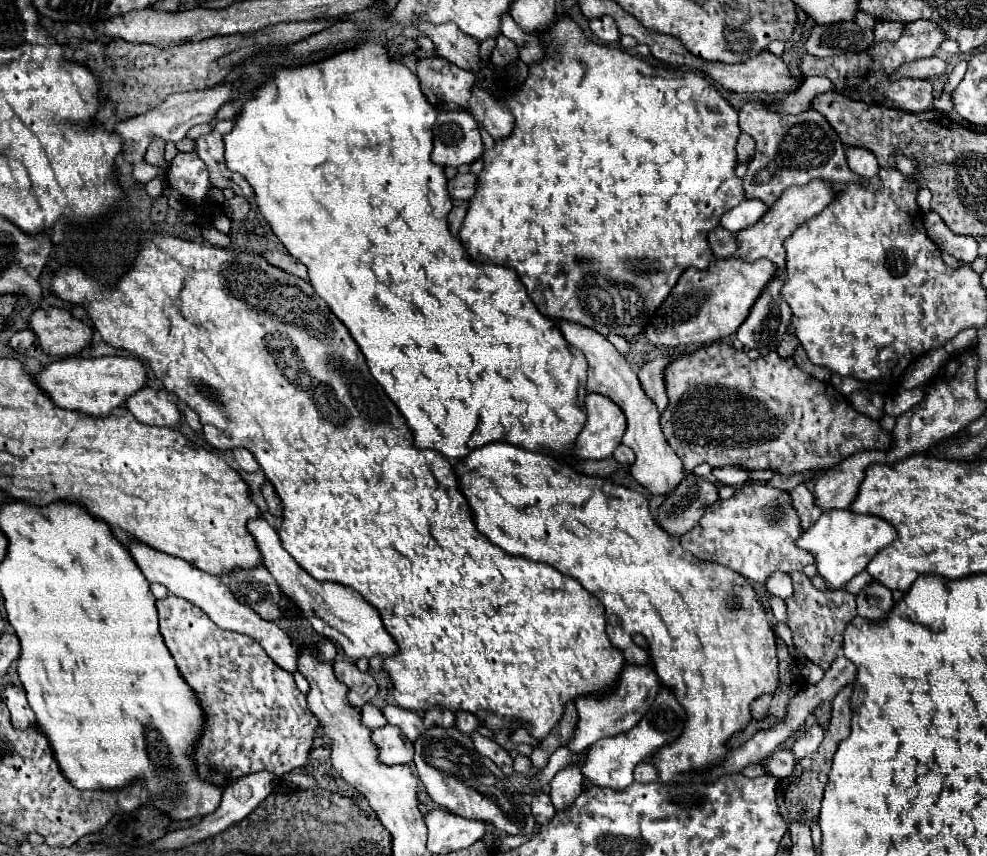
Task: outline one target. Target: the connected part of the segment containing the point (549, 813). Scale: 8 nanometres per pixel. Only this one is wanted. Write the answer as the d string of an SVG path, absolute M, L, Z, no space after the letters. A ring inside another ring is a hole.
M538 792L534 794L534 800L532 800L532 814L534 814L534 820L538 824L548 824L554 816L556 808L552 806L550 802L550 796L544 794L544 792Z

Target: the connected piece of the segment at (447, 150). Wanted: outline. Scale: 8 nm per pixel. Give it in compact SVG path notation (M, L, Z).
M466 110L440 112L432 128L432 134L432 160L440 166L472 164L484 152L478 122Z

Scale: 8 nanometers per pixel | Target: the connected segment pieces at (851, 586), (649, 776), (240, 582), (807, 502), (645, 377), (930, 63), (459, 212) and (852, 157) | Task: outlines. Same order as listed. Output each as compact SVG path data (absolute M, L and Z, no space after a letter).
M862 572L862 574L854 576L844 588L846 588L848 592L852 592L852 594L858 594L858 592L862 592L862 588L866 588L866 586L872 584L872 582L874 582L874 578L872 578L868 572Z
M646 760L642 764L638 764L638 768L634 770L634 782L640 782L640 784L648 784L648 782L658 782L658 776L656 776L656 770L654 766Z
M258 566L254 570L234 570L226 582L234 596L238 596L242 604L254 608L254 612L258 612L258 616L262 616L264 620L282 618L282 588L264 566Z
M796 486L794 490L790 490L792 494L792 500L794 500L794 508L802 520L802 528L810 528L816 520L818 520L818 506L816 506L816 500L814 500L814 494L804 486Z
M662 356L662 358L646 362L638 370L638 380L640 380L642 388L656 402L656 408L660 412L664 412L664 408L668 406L668 394L666 394L666 382L664 382L664 378L666 378L666 368L670 366L670 362L674 358L678 358L678 356Z
M930 56L930 58L914 60L914 62L906 64L906 66L902 66L902 68L894 74L894 78L898 78L898 76L910 76L910 78L936 78L936 74L942 76L942 74L946 72L946 66L948 66L948 64L946 64L942 58Z
M462 202L462 204L456 204L456 206L452 208L452 212L450 212L450 216L448 216L448 224L450 224L452 236L458 236L458 230L460 230L460 226L462 226L464 218L466 218L466 210L468 210L468 206L466 206L464 202Z
M848 148L846 150L846 156L848 156L848 164L850 164L850 170L858 172L862 178L872 178L878 174L878 162L874 158L872 152L866 152L864 148Z

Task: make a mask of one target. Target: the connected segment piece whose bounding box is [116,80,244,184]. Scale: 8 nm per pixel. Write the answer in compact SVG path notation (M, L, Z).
M236 80L232 84L218 84L214 88L204 88L204 90L194 90L194 92L178 92L178 94L172 94L164 100L164 104L160 104L158 108L142 114L142 116L134 116L130 118L128 122L122 122L118 124L116 132L124 138L124 150L122 150L122 158L132 162L134 164L134 177L143 184L147 183L153 178L161 174L161 169L151 167L151 165L144 162L144 154L146 154L146 148L150 144L150 140L154 136L160 136L164 138L166 142L172 140L172 142L178 142L186 136L186 132L196 126L196 124L210 124L218 112L218 108L226 102L230 102L234 98L234 94L242 88L242 80Z

